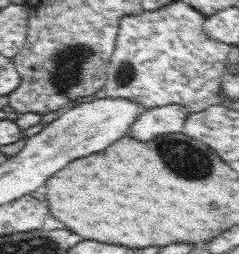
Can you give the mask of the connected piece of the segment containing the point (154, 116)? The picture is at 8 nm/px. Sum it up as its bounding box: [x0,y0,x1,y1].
[127,105,189,140]

